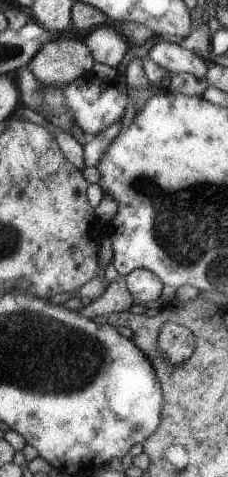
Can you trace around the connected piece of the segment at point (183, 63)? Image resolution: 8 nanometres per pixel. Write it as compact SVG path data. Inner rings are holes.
M160 41L149 50L148 57L166 69L169 75L190 73L196 79L207 76L209 64L196 51L182 48L178 44Z

